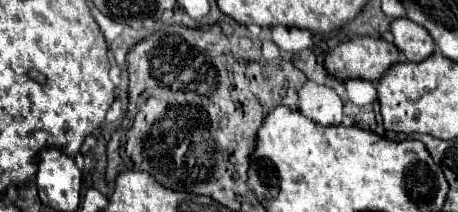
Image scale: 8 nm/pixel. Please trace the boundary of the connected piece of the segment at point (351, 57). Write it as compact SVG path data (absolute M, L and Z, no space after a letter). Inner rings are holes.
M374 37L352 39L332 49L324 61L328 73L340 81L366 79L380 81L384 73L398 63L400 51L394 43Z

